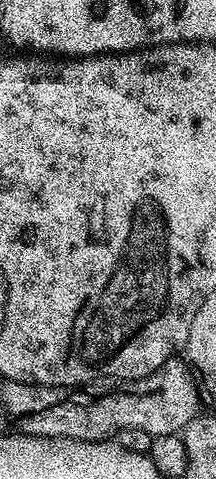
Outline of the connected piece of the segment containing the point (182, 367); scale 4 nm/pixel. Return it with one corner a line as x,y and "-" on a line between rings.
180,357
168,358
151,376
152,382
153,386
141,389
138,394
133,388
121,388
118,394
101,394
98,398
85,394
89,392
81,388
62,393
55,396
55,404
21,414
16,433
31,434
34,438
70,438
76,442
103,442
123,428
143,428
143,432
153,436
181,434
187,423
199,414
199,386
190,367

